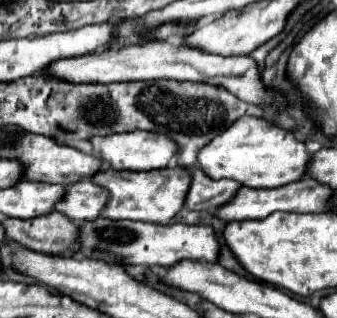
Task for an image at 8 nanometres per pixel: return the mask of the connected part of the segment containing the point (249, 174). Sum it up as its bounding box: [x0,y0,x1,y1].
[197,116,311,188]

